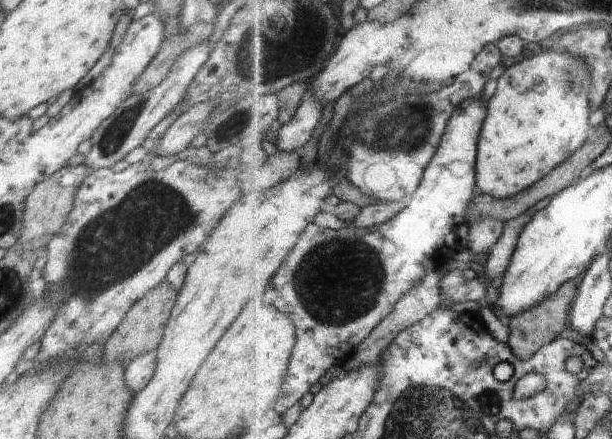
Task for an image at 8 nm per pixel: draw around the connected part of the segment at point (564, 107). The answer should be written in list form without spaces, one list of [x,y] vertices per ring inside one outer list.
[[[554,48],[546,51],[542,51],[537,55],[527,57],[521,63],[515,64],[507,70],[500,70],[498,75],[498,87],[493,98],[489,101],[489,114],[483,127],[480,143],[478,149],[478,166],[477,166],[477,182],[479,191],[497,198],[511,198],[511,196],[517,196],[521,192],[525,192],[527,188],[535,186],[540,183],[541,180],[547,178],[551,172],[555,171],[561,164],[570,160],[572,156],[575,156],[577,152],[581,150],[588,143],[593,127],[591,126],[591,100],[589,100],[589,90],[591,90],[591,84],[593,84],[593,78],[591,78],[591,70],[589,66],[577,58],[575,54],[571,52],[557,52]]]

